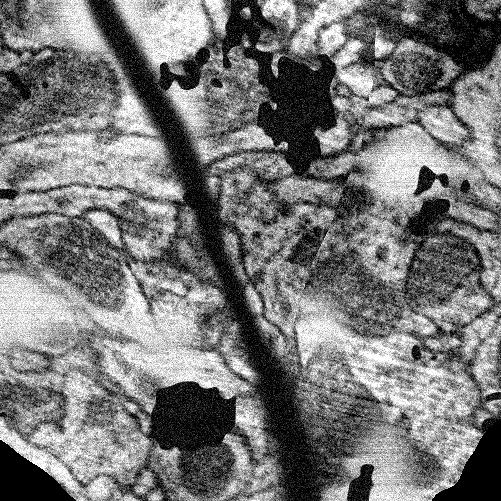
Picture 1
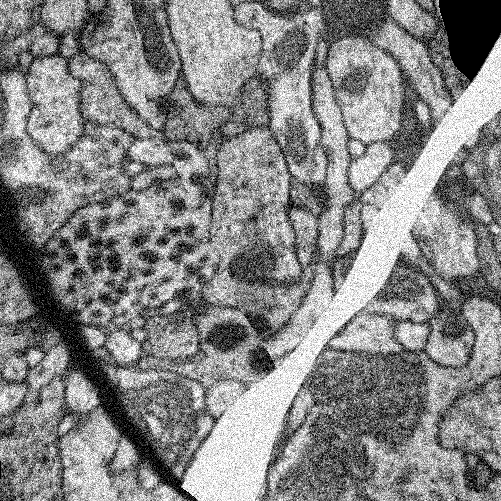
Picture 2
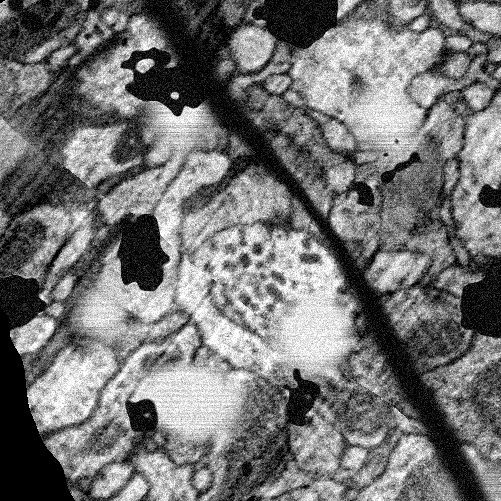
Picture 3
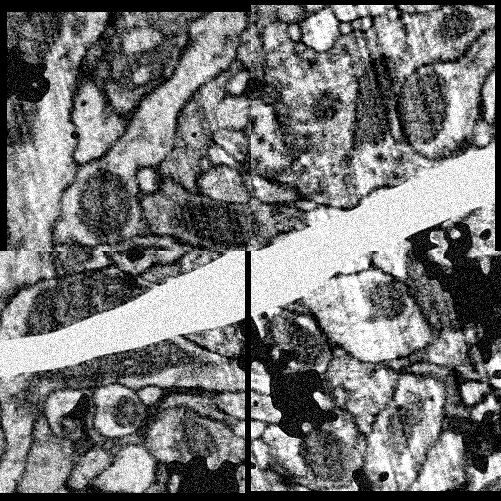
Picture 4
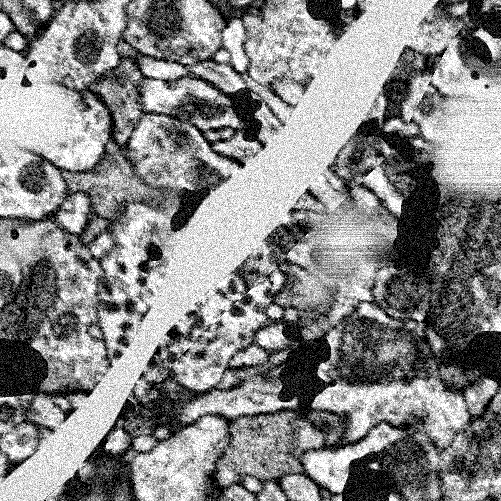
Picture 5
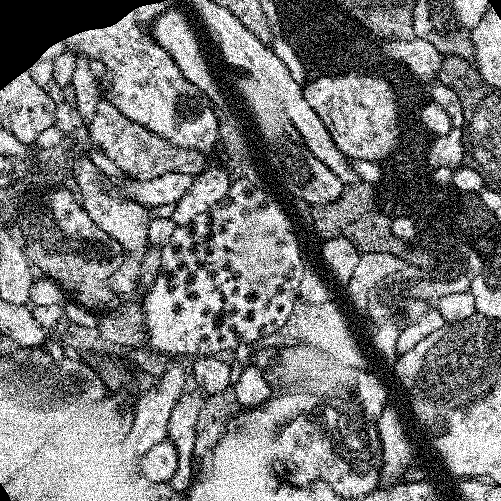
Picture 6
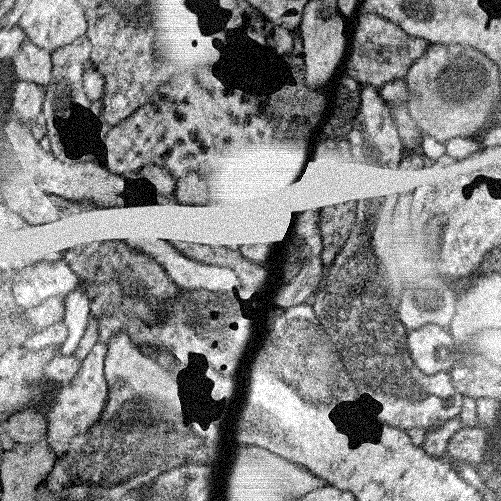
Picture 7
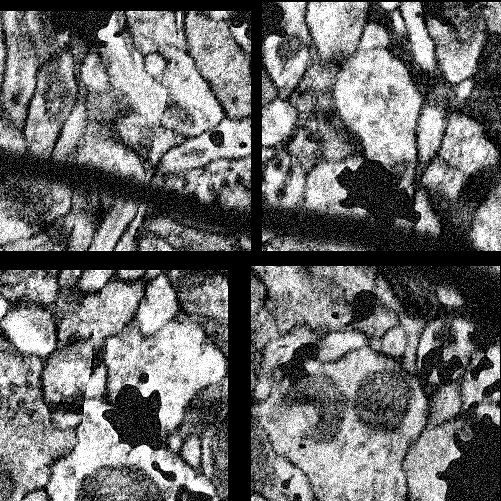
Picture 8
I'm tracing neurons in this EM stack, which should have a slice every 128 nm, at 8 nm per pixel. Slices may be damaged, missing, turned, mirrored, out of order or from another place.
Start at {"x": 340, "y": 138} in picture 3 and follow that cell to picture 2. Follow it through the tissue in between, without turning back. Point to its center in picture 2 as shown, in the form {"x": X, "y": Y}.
{"x": 370, "y": 336}

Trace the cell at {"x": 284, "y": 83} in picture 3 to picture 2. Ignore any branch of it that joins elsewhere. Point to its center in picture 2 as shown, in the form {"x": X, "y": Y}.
{"x": 412, "y": 335}

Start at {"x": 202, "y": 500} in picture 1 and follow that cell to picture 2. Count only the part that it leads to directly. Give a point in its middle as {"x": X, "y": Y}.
{"x": 368, "y": 80}

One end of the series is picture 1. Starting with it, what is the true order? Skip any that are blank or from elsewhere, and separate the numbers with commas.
1, 4, 7, 5, 2, 6, 8, 3

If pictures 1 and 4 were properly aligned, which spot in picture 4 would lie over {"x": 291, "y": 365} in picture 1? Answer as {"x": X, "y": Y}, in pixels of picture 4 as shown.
{"x": 390, "y": 295}

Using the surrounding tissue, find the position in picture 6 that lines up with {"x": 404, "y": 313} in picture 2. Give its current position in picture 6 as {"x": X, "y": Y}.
{"x": 458, "y": 283}

